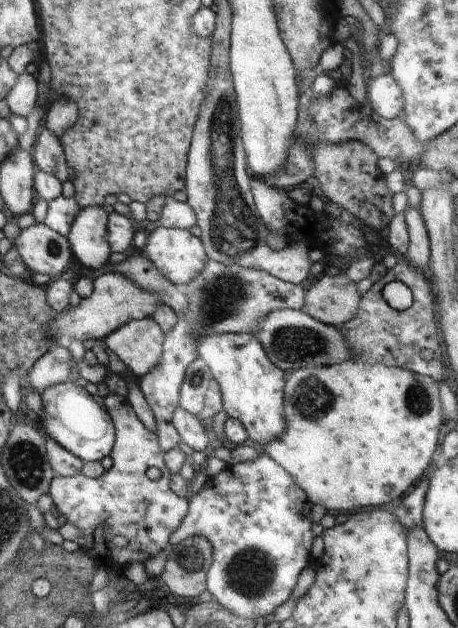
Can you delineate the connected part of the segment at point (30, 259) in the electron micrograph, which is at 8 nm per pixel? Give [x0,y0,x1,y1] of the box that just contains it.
[16,224,77,279]

